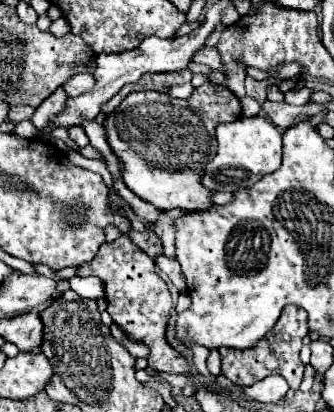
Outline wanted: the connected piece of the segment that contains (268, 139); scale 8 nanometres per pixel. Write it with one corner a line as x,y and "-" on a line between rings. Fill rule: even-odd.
240,116
230,124
220,124
216,128
218,152
212,162
206,164
202,184
214,192
236,192
256,184
262,176
272,174
282,164
282,134
266,118

